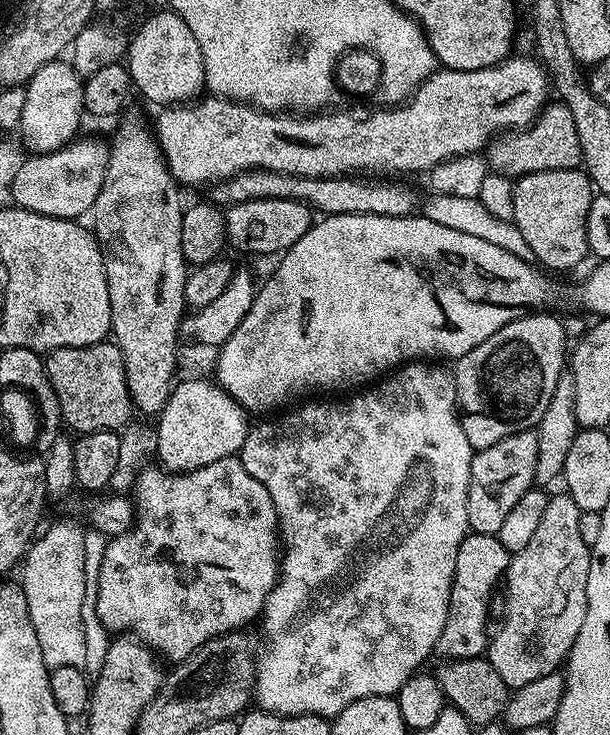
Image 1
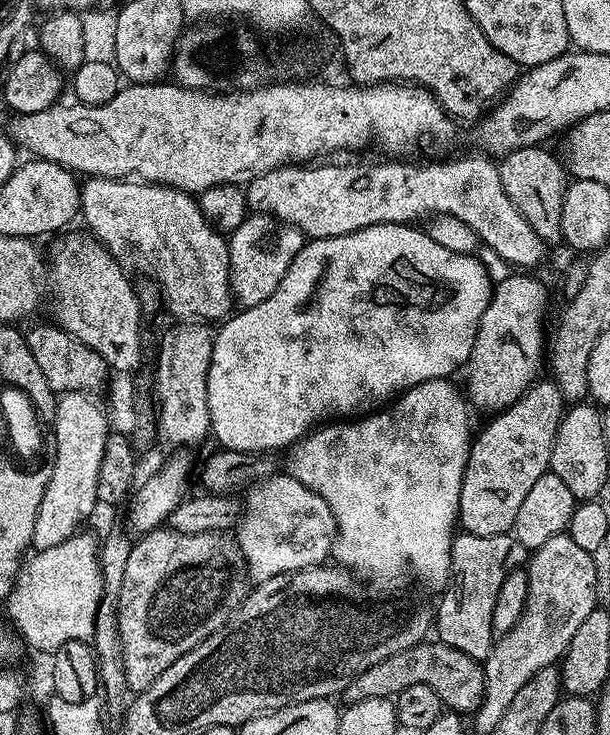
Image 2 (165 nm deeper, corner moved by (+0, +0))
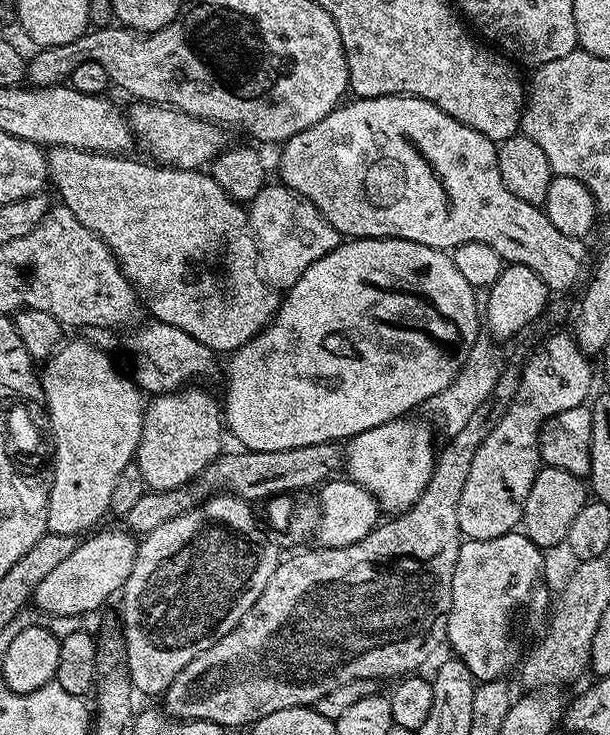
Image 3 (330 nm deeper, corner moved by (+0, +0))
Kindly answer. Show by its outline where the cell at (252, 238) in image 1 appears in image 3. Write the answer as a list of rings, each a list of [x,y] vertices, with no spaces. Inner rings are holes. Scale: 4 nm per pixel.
[[[379,96],[362,100],[359,98],[349,99],[341,103],[340,107],[335,108],[326,118],[319,120],[314,126],[294,134],[290,139],[283,141],[282,149],[284,153],[280,156],[280,176],[279,179],[288,188],[293,188],[298,194],[302,194],[310,201],[316,209],[323,214],[326,222],[338,230],[341,237],[359,238],[361,240],[385,240],[388,236],[395,240],[405,240],[406,242],[418,242],[422,246],[430,246],[441,250],[451,250],[462,246],[468,242],[482,242],[496,250],[501,259],[508,264],[521,264],[530,266],[542,282],[546,282],[549,293],[568,294],[571,288],[579,289],[585,283],[586,277],[590,272],[590,260],[588,264],[588,248],[584,245],[585,241],[581,238],[570,238],[570,234],[562,234],[562,230],[554,227],[554,222],[544,213],[543,207],[522,202],[510,190],[506,190],[506,182],[502,182],[502,174],[498,170],[498,158],[496,157],[497,145],[490,138],[478,134],[470,126],[450,118],[438,106],[426,102],[417,96]],[[349,103],[349,104],[348,104]],[[416,148],[428,148],[424,153],[420,153]],[[444,148],[452,148],[447,152]]]

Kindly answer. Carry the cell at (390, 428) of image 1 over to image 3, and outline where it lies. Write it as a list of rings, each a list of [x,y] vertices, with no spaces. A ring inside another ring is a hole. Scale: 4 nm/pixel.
[[[401,418],[391,420],[382,426],[374,426],[374,430],[366,430],[362,434],[352,437],[347,441],[346,451],[342,456],[342,468],[347,479],[352,480],[358,486],[368,491],[381,509],[388,514],[403,514],[411,508],[417,498],[424,493],[426,486],[436,470],[438,457],[438,443],[432,437],[432,428],[424,420],[412,420],[416,418]]]

